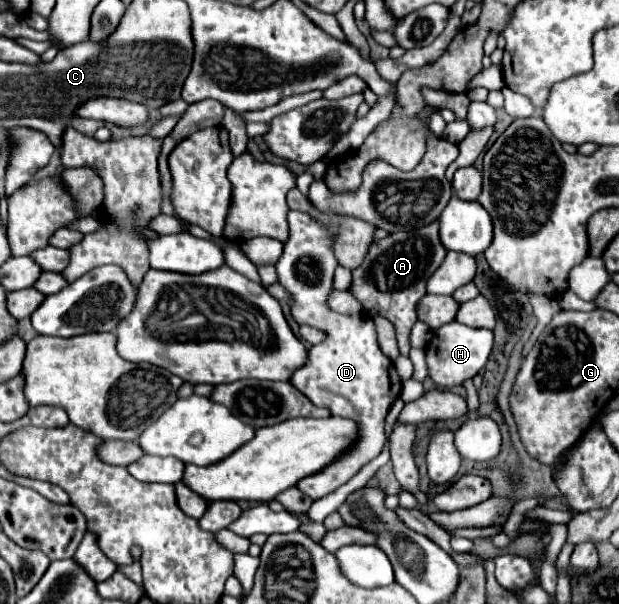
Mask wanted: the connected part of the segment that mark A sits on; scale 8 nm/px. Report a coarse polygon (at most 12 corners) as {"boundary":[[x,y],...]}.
{"boundary":[[439,225],[391,233],[353,271],[365,313],[395,325],[401,355],[447,249]]}

